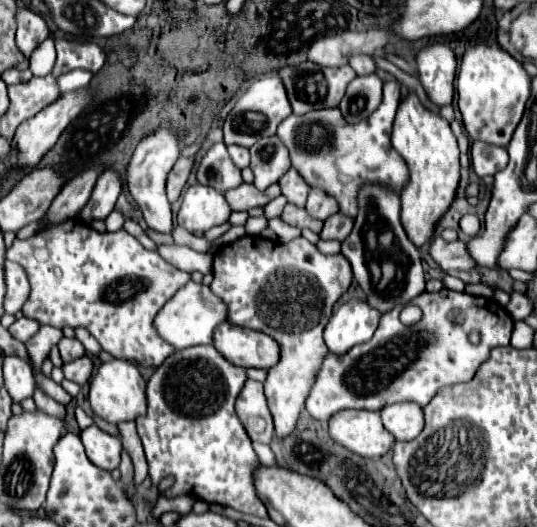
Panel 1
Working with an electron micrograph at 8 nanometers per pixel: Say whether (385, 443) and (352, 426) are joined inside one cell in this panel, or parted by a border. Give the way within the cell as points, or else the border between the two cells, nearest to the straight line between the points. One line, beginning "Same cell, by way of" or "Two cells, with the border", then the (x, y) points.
Same cell, by way of (369, 436)

